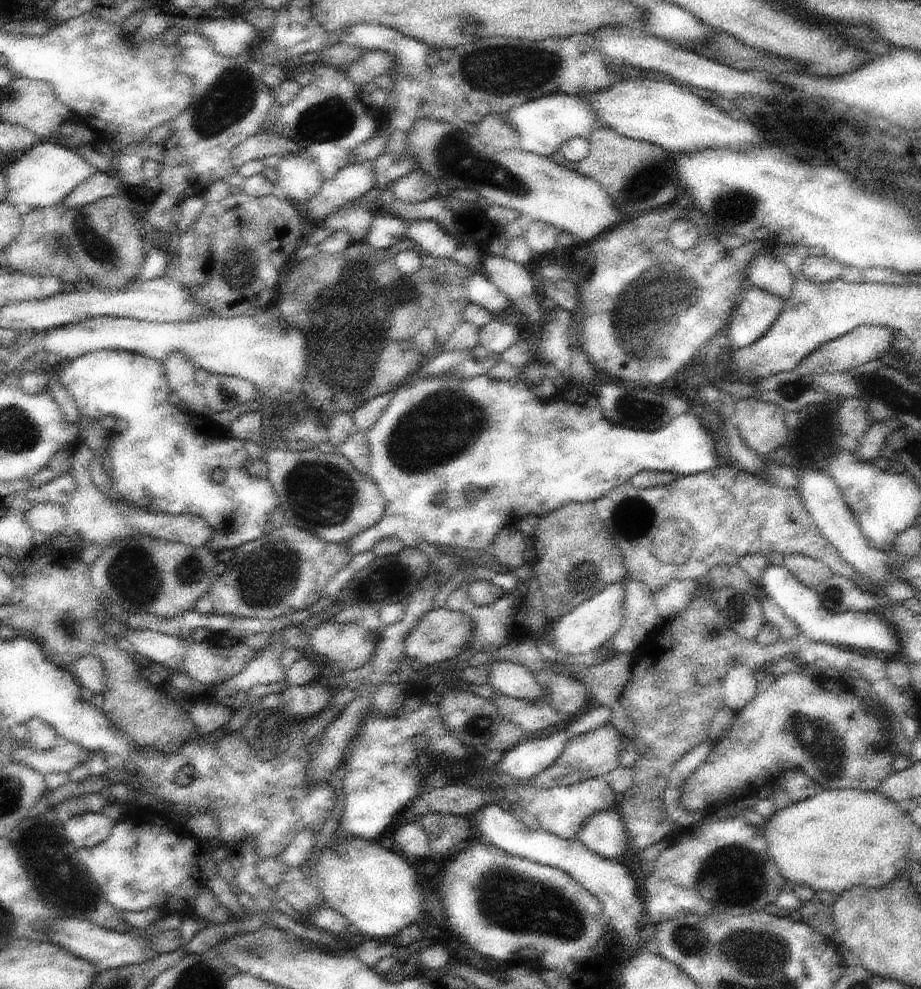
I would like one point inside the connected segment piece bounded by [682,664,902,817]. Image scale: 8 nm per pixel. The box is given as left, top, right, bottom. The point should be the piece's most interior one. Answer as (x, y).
(816, 724)

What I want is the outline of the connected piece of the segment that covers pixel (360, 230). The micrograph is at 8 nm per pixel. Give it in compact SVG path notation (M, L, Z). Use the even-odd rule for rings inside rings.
M345 205L324 220L326 228L334 231L346 230L354 241L365 241L372 228L374 213L361 206Z

